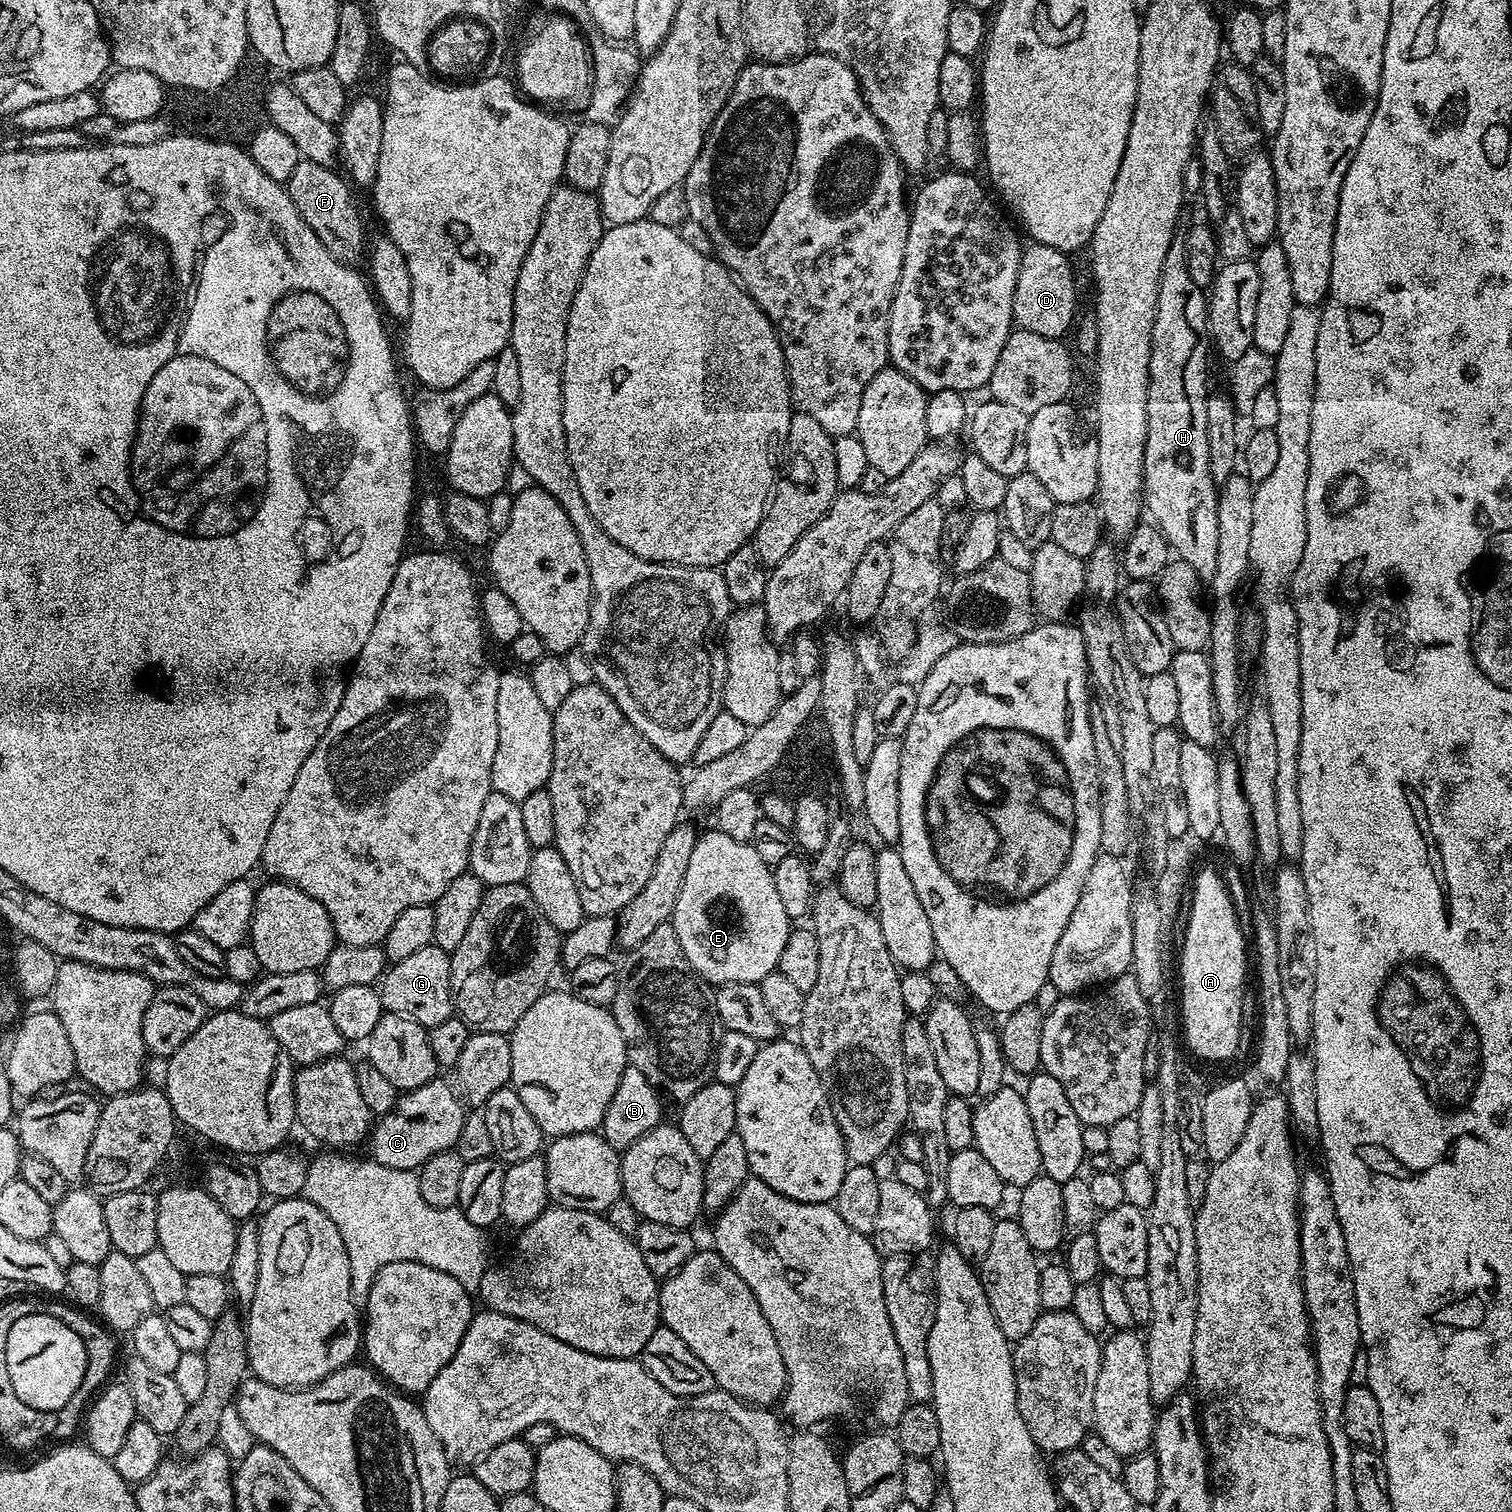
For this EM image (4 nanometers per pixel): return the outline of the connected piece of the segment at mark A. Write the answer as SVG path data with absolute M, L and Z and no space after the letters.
M1197 871L1194 883L1190 888L1190 902L1192 898L1192 909L1188 912L1188 929L1184 932L1184 949L1180 952L1180 1016L1184 1019L1183 1043L1188 1043L1188 1048L1196 1056L1204 1060L1228 1060L1232 1055L1240 1052L1240 1023L1242 1022L1242 1010L1246 1006L1244 1000L1244 948L1246 952L1246 932L1236 915L1236 907L1232 905L1232 896L1228 892L1228 886L1223 875L1216 872Z

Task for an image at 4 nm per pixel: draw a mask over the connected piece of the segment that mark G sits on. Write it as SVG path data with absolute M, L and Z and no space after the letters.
M436 944L422 946L415 954L402 958L402 962L392 964L378 981L380 1001L385 1013L401 1016L418 1022L424 1028L438 1026L438 1022L453 1019L454 1005L450 990L451 955Z

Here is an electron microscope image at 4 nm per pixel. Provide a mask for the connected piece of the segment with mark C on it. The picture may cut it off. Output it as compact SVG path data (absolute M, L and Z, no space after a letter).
M437 1078L417 1088L407 1089L397 1099L396 1108L379 1117L373 1123L372 1131L366 1141L366 1148L372 1151L369 1152L371 1159L378 1161L382 1166L416 1170L430 1158L434 1158L434 1154L450 1152L455 1149L458 1134L462 1134L462 1122L466 1115L466 1108L458 1095L457 1089L451 1083L449 1083L450 1085L443 1084L442 1080Z

